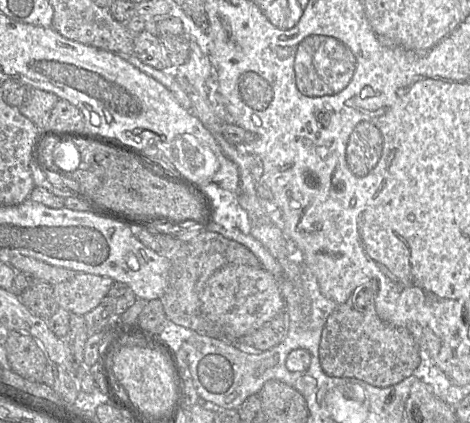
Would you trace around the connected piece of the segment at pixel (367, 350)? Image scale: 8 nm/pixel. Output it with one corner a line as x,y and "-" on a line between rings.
358,287
349,299
333,310
322,330
319,359
323,371
331,377
351,377
372,386
393,386
413,375
421,362
420,347
412,333
403,326
394,326
381,320
376,313
372,293
366,287

